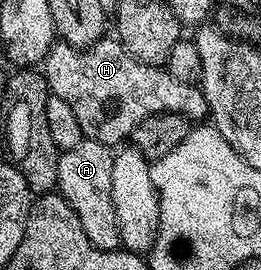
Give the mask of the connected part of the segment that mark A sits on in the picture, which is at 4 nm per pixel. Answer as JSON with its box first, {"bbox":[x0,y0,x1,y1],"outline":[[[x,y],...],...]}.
{"bbox":[57,140,119,250],"outline":[[[84,140],[77,148],[62,151],[57,164],[58,193],[77,212],[77,220],[81,220],[81,228],[85,228],[85,236],[91,243],[102,250],[118,250],[119,229],[117,228],[117,212],[113,208],[113,150],[112,147]]]}

